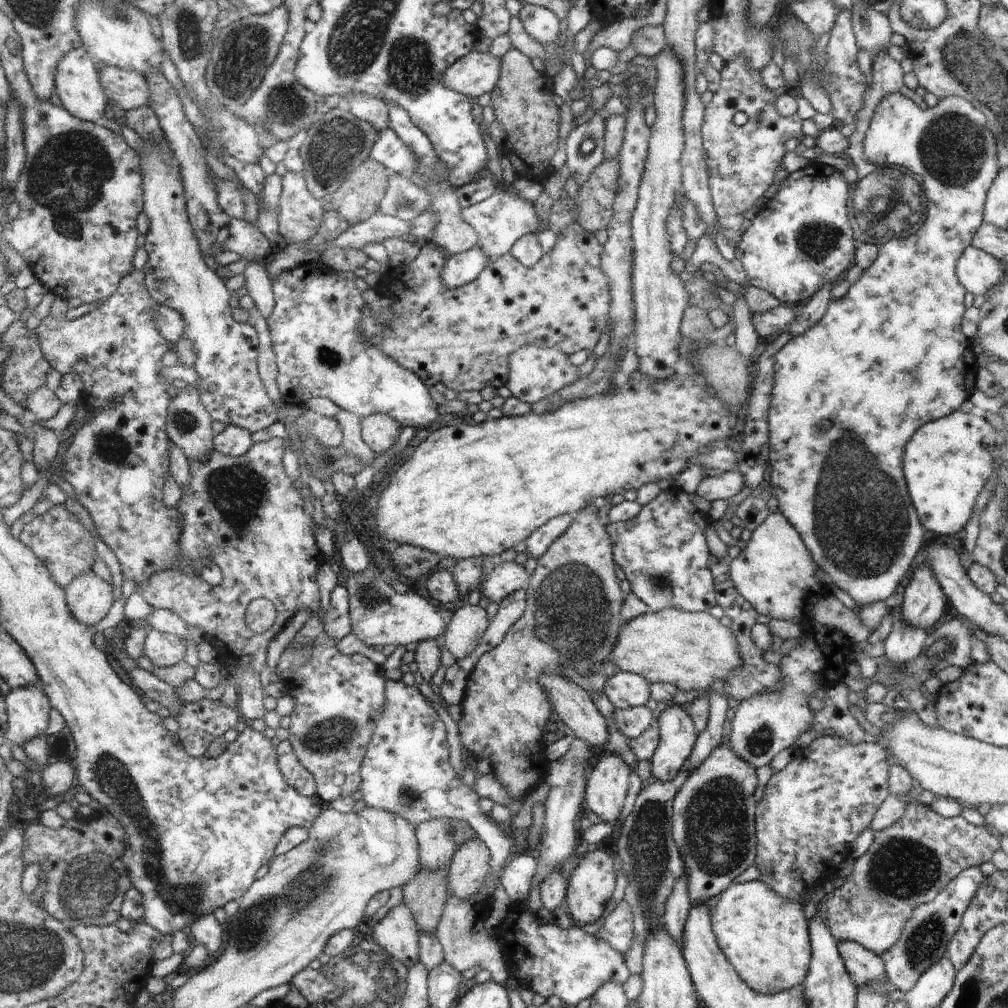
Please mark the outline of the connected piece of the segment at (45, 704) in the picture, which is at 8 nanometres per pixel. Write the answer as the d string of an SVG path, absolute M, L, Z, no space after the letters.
M42 686L13 688L6 698L9 730L5 742L22 748L33 738L52 739L49 734L51 700Z

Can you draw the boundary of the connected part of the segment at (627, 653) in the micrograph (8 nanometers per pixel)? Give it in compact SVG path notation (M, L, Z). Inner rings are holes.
M667 608L661 612L649 612L624 624L619 640L611 652L611 660L621 671L635 673L651 683L669 683L684 691L703 692L711 687L713 680L725 682L741 666L738 644L729 627L723 626L719 619L708 612L689 612Z

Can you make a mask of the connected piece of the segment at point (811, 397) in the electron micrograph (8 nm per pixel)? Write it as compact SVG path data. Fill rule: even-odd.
M899 93L887 94L887 96L883 96L881 100L877 102L877 106L875 106L875 110L873 110L873 114L871 116L871 120L869 121L867 130L865 131L863 138L863 158L867 160L869 164L877 165L877 169L881 172L888 172L892 174L892 168L898 168L898 172L911 171L915 174L915 177L921 178L921 184L923 184L923 192L924 196L927 200L925 204L925 221L922 222L921 227L912 234L907 236L906 238L899 239L890 239L886 241L884 244L880 244L877 247L876 257L873 259L873 262L865 269L862 270L861 275L858 279L849 285L848 290L845 294L839 299L831 299L829 302L829 306L827 306L827 310L825 310L825 314L821 317L821 320L816 322L815 326L809 327L807 330L803 331L801 336L797 335L794 338L790 338L779 348L778 352L774 354L775 362L773 362L773 384L770 388L770 402L769 402L769 410L767 410L767 444L769 445L769 452L767 458L767 473L765 474L765 478L768 480L771 496L774 496L777 501L777 508L779 512L783 514L783 518L793 526L795 532L799 535L799 538L803 541L807 552L809 552L809 556L811 556L814 564L830 578L830 582L835 584L839 590L845 590L847 594L854 600L856 604L861 604L861 606L865 606L865 604L871 604L871 602L877 602L877 600L884 601L886 598L889 598L891 594L893 594L895 588L897 588L899 582L903 579L903 576L907 574L907 571L910 570L910 566L912 563L915 563L913 558L915 558L915 554L919 552L919 548L924 545L921 536L923 536L923 532L921 530L921 524L919 524L919 519L917 518L915 509L909 500L909 495L907 492L907 487L905 486L905 480L903 480L903 473L901 472L901 458L903 458L903 446L905 446L905 442L909 440L909 436L919 428L922 424L926 422L937 420L938 418L947 416L952 412L959 411L959 406L961 406L961 402L963 400L969 399L971 393L974 391L974 378L976 376L976 352L971 345L971 341L968 338L965 338L959 329L959 324L961 324L961 316L963 316L963 312L965 306L963 304L963 296L965 296L966 290L959 284L957 277L955 276L955 262L957 262L957 258L961 256L961 252L965 250L965 247L969 245L969 240L971 240L971 236L975 234L975 230L977 230L977 226L982 223L983 220L983 205L985 204L986 192L989 186L991 186L991 182L993 182L993 178L997 174L999 170L999 166L997 166L997 156L995 154L995 136L987 130L987 124L985 115L976 107L971 106L969 102L963 100L961 97L951 96L947 97L943 100L939 100L937 104L933 107L929 107L927 109L920 109L914 102L911 102L908 98L904 97Z

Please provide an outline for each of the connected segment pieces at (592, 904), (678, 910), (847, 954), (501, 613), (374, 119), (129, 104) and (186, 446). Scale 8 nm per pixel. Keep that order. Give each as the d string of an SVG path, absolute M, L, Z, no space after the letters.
M603 850L588 852L570 874L566 904L576 924L595 924L605 914L605 908L617 884L617 872L613 868L612 859L610 852L603 852Z
M684 868L683 876L675 882L673 894L666 901L664 924L669 936L675 940L675 944L679 944L681 949L685 948L683 936L685 936L685 926L693 904L689 890L691 890L689 888L689 872L687 872L687 868Z
M835 940L835 948L841 957L844 969L856 988L885 982L884 966L878 956L865 950L857 942L847 940Z
M521 589L519 592L507 596L501 604L498 604L498 612L492 619L485 636L483 636L483 640L475 648L475 652L469 654L469 658L458 660L459 666L468 675L475 668L479 658L485 653L491 652L494 648L497 648L505 640L505 636L513 628L513 625L525 616L527 596L528 591Z
M359 94L349 98L350 111L361 120L369 122L377 132L391 130L391 114L386 102L379 98L369 98L367 94Z
M106 66L99 74L103 83L103 90L107 98L115 102L115 106L126 110L135 110L149 105L151 88L147 77L137 72Z
M188 385L173 397L167 418L167 434L172 444L177 444L190 461L204 462L216 450L213 420L201 402L198 388Z

